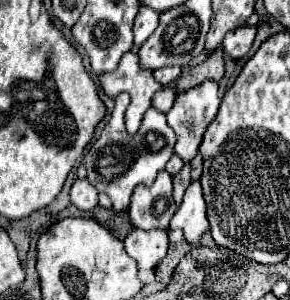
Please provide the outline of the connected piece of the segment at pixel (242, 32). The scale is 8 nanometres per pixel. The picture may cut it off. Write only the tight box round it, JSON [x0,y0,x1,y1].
[224,25,256,59]

